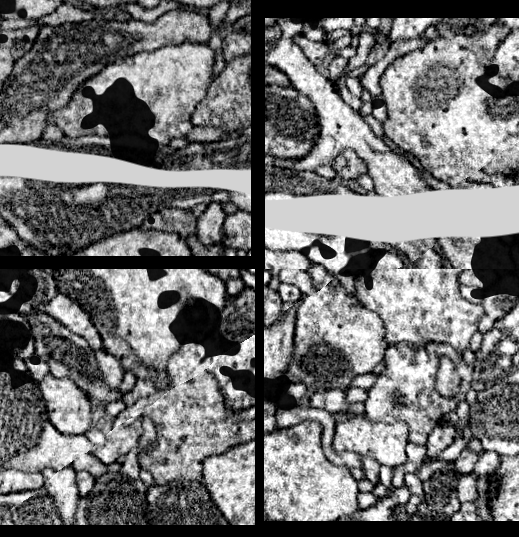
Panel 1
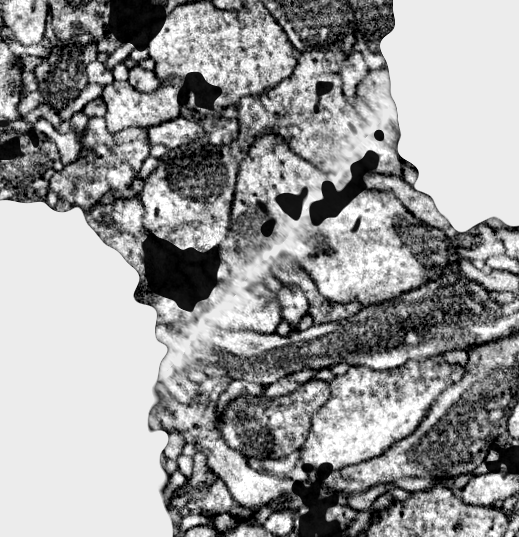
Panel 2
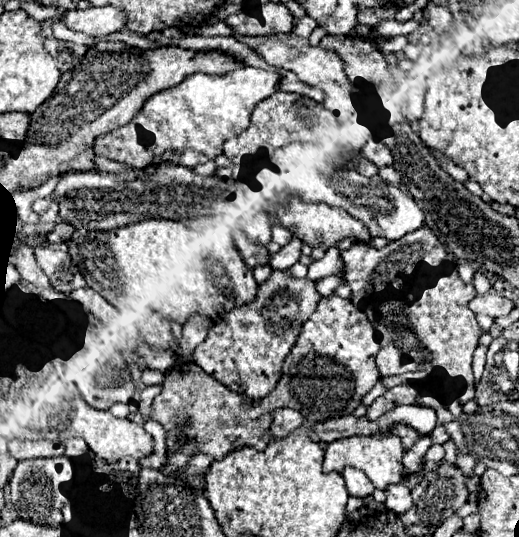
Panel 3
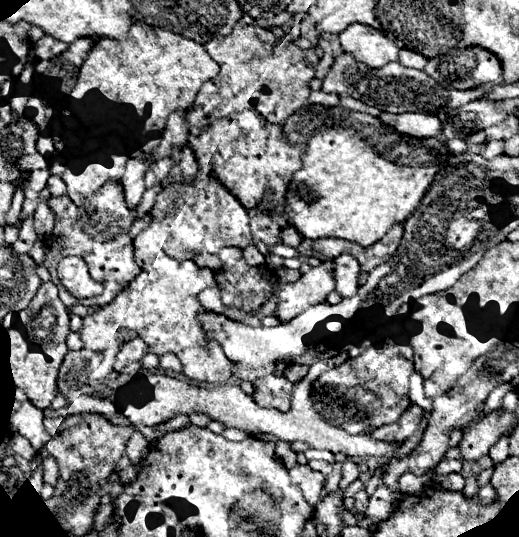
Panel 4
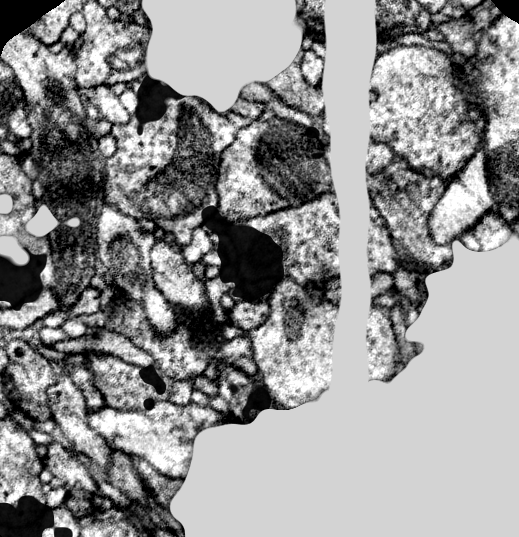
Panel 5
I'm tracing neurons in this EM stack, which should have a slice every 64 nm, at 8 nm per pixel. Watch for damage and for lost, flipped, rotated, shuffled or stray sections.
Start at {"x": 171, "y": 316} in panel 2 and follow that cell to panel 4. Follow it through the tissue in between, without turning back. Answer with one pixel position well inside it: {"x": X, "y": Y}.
{"x": 157, "y": 301}

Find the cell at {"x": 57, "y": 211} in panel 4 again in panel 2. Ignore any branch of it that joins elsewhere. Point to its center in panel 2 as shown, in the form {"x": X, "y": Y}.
{"x": 120, "y": 156}

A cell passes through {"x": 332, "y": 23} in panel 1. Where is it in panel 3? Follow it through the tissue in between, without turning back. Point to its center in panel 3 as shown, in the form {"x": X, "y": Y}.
{"x": 388, "y": 28}

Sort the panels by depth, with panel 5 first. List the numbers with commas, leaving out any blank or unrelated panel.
5, 3, 2, 1, 4

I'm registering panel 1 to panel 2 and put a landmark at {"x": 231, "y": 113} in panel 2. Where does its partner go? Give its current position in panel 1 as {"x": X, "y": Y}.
{"x": 284, "y": 415}

